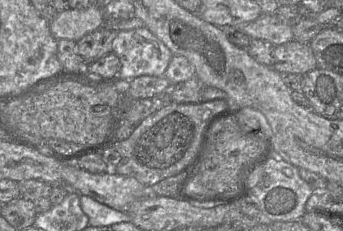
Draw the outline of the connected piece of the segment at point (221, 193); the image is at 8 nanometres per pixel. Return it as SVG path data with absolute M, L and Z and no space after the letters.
M235 117L218 120L211 127L204 155L192 172L192 177L180 187L180 193L196 199L220 200L235 194L239 189L239 174L244 165L264 150L265 137L240 128Z

